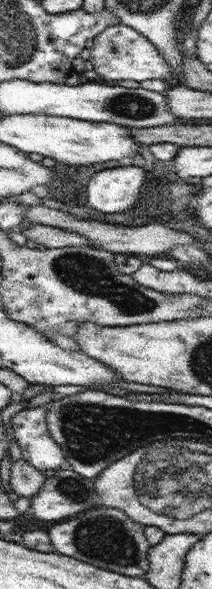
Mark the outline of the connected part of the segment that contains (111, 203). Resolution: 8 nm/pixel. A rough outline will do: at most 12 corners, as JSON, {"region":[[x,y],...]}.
{"region":[[143,167],[95,173],[87,205],[123,213],[139,197]]}

